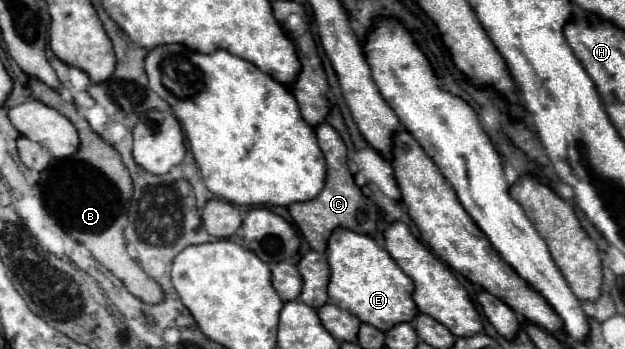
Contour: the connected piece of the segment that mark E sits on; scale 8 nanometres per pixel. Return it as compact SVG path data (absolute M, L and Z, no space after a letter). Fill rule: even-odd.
M338 227L328 239L326 257L330 265L328 301L332 305L350 311L362 323L370 323L380 331L386 331L394 323L410 323L418 315L416 303L412 301L412 279L372 237Z

